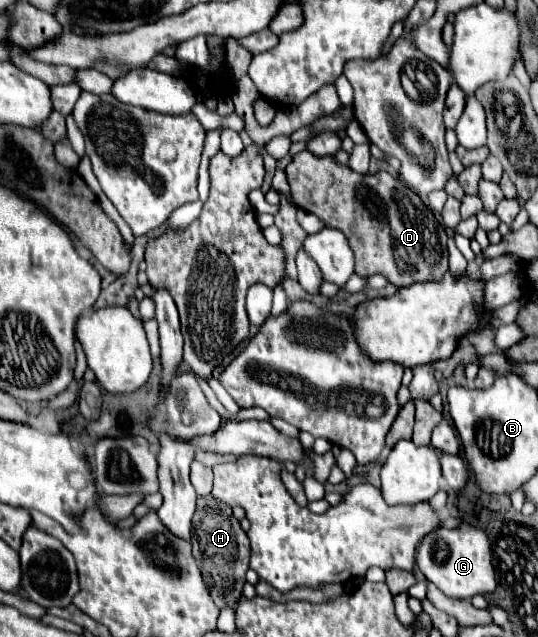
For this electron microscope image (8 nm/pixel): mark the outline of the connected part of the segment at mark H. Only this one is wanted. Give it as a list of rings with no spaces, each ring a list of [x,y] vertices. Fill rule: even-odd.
[[[199,500],[193,518],[193,558],[207,582],[207,590],[213,602],[223,608],[237,610],[237,602],[243,596],[245,572],[249,568],[249,538],[241,530],[239,522],[231,514],[231,506],[215,500]]]

